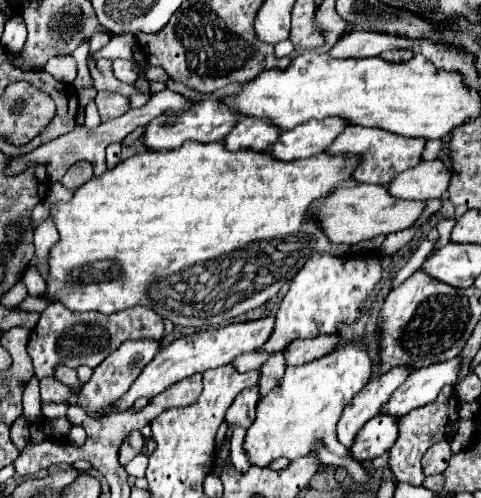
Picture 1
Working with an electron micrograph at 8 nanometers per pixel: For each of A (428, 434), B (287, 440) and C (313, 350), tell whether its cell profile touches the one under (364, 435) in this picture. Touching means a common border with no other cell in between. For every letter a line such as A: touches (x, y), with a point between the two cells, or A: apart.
A: touches (397, 435)
B: touches (353, 456)
C: apart

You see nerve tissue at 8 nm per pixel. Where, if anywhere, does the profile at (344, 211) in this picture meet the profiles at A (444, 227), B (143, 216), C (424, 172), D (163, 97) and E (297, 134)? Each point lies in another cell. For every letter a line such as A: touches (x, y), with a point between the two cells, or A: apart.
A: apart
B: touches (319, 220)
C: touches (403, 198)
D: apart
E: apart

